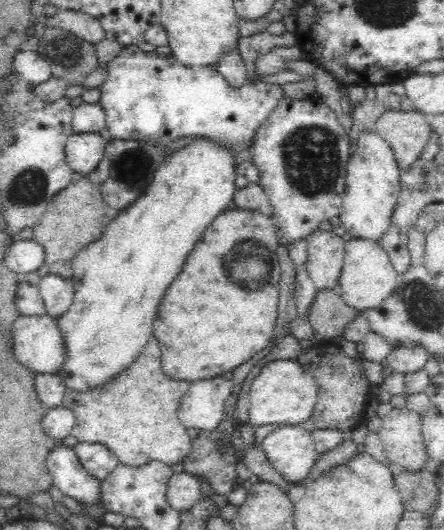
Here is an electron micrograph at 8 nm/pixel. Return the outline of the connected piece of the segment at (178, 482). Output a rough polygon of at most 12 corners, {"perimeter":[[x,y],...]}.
{"perimeter":[[174,473],[167,485],[167,502],[181,513],[200,499],[200,480]]}

